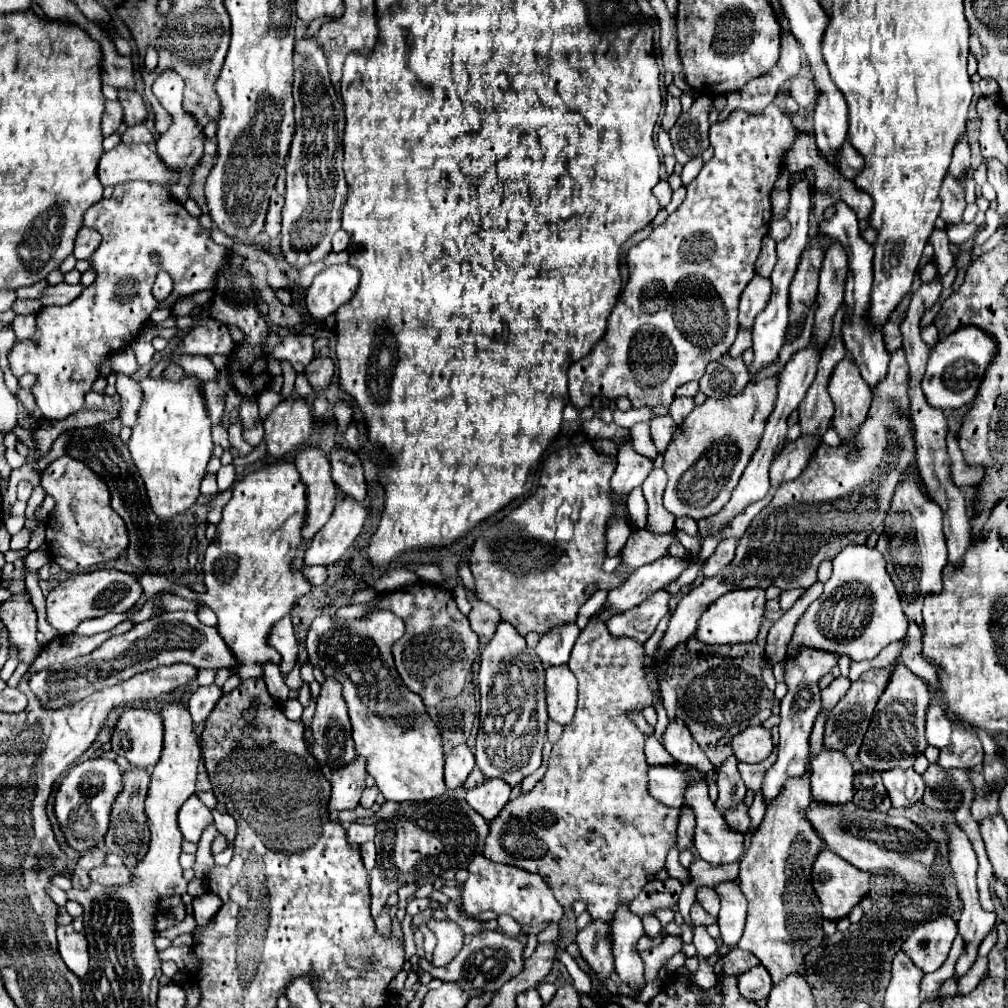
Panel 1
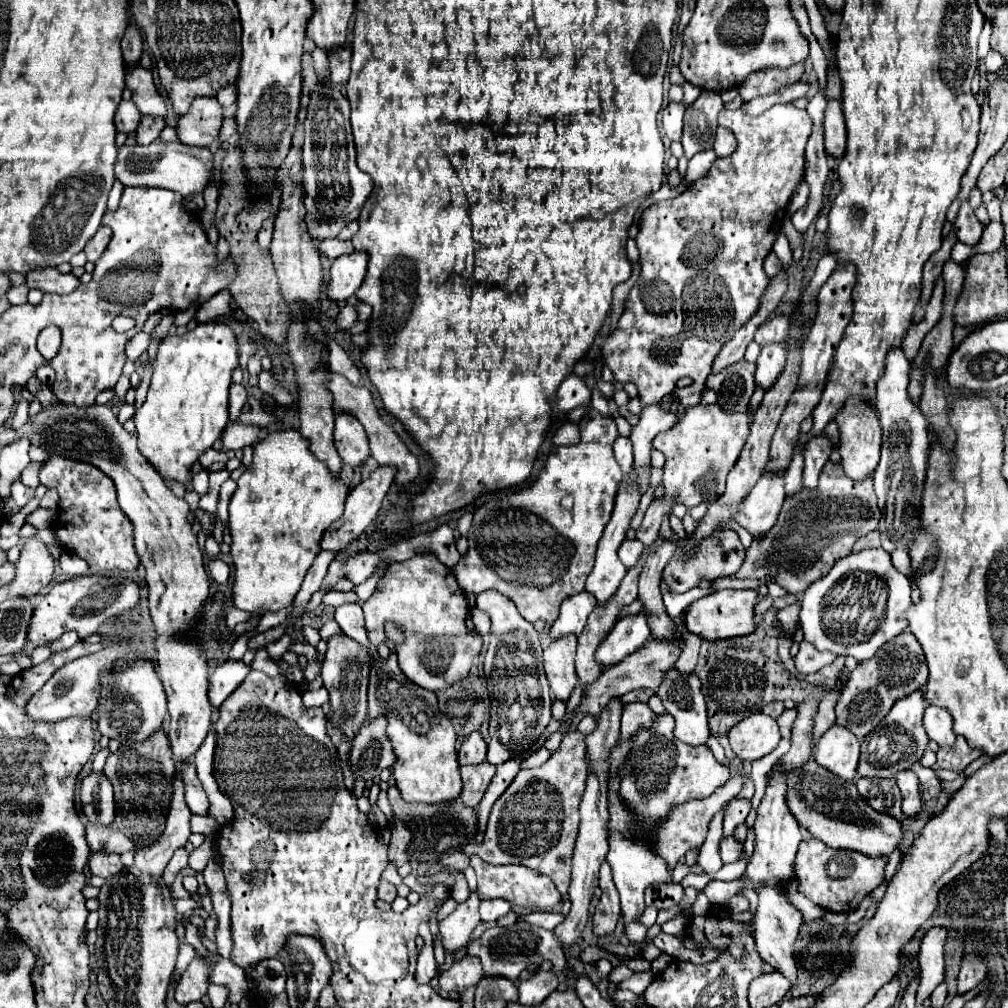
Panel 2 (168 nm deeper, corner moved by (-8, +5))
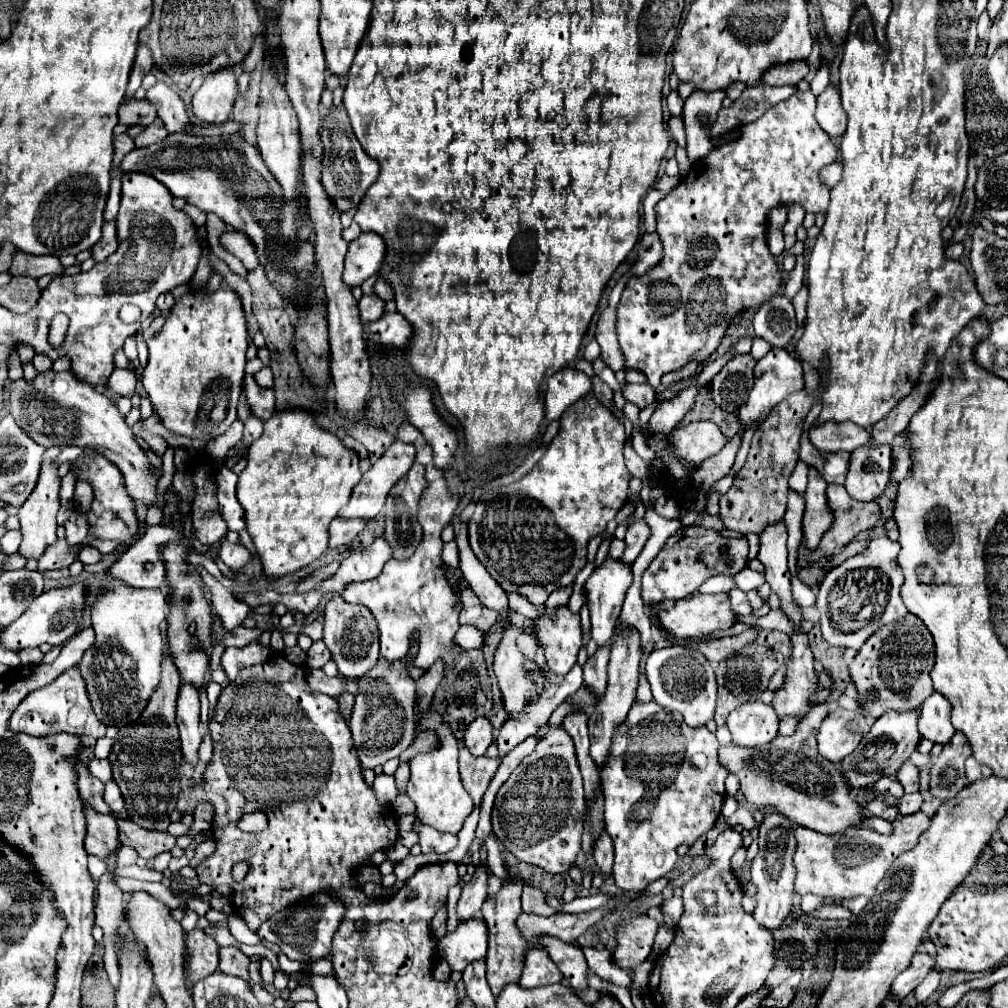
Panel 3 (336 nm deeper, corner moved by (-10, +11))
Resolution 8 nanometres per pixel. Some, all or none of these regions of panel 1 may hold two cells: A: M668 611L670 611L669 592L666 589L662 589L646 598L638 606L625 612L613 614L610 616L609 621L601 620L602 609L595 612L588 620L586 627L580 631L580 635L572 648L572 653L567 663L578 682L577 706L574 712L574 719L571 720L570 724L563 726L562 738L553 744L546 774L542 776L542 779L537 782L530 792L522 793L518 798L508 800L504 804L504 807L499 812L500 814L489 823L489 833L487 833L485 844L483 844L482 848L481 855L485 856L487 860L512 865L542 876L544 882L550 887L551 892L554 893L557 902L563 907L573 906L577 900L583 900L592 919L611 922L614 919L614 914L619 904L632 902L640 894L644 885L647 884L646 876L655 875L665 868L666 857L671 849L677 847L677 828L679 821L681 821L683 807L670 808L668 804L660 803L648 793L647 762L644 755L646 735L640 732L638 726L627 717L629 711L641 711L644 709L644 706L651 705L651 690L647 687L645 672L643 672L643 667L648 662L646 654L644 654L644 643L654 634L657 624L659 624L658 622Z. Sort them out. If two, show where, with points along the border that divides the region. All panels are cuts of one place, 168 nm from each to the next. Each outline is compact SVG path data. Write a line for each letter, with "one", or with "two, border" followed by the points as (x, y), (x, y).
A: two, border (605, 621), (607, 630), (612, 635), (616, 637), (629, 637), (643, 645)

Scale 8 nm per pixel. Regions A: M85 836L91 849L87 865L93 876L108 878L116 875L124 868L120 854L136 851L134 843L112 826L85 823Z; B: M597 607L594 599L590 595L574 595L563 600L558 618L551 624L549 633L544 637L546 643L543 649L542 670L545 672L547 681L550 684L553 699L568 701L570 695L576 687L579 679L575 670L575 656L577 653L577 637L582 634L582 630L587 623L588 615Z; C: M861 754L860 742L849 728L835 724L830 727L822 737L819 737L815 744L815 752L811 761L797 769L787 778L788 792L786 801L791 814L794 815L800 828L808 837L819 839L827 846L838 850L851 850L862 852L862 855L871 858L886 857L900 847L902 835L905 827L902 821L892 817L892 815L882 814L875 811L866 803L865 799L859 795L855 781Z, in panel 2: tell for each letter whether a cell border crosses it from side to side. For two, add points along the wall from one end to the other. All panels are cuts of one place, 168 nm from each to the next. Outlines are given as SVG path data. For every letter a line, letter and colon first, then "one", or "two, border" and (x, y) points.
A: two, border (91, 853), (94, 851), (101, 851), (103, 853), (112, 851), (119, 854)
B: two, border (576, 637), (573, 634), (567, 634), (546, 644)
C: two, border (812, 758), (839, 777), (854, 782)

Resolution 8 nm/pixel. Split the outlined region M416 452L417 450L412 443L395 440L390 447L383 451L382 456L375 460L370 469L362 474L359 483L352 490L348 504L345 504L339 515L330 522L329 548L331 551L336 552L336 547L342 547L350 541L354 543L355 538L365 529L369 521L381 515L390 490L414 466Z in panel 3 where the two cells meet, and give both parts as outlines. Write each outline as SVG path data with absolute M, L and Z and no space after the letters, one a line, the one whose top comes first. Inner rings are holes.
M395 440L390 447L383 451L382 456L375 460L370 469L362 474L359 483L352 490L348 504L345 504L339 512L340 516L346 518L360 517L362 519L373 519L380 516L383 508L385 508L385 501L390 490L414 466L416 452L417 450L412 443Z
M340 514L330 522L329 526L329 548L336 552L336 547L342 547L346 543L354 543L355 538L368 525L371 518L362 519L341 517Z

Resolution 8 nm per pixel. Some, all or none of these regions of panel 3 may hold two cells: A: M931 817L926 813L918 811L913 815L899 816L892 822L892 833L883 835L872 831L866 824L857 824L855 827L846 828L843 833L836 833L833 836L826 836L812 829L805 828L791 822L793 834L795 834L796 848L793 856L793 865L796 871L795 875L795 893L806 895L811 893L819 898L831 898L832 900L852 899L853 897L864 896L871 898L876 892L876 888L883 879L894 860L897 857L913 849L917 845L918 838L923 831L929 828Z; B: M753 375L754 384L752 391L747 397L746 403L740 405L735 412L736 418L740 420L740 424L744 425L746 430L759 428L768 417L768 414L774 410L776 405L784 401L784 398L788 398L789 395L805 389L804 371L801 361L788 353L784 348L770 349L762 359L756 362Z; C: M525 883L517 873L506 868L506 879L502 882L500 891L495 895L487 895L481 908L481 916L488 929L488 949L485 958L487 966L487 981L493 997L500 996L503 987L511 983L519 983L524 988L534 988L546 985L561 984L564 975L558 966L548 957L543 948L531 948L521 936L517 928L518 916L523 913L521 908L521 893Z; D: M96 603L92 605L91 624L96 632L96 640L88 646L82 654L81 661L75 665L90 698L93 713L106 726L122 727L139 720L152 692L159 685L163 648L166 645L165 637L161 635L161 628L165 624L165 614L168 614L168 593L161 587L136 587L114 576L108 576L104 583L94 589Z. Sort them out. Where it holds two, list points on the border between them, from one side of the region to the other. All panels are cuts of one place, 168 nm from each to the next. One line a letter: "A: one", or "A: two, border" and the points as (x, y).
A: one
B: one
C: two, border (530, 947), (524, 956), (518, 979), (519, 982)
D: one

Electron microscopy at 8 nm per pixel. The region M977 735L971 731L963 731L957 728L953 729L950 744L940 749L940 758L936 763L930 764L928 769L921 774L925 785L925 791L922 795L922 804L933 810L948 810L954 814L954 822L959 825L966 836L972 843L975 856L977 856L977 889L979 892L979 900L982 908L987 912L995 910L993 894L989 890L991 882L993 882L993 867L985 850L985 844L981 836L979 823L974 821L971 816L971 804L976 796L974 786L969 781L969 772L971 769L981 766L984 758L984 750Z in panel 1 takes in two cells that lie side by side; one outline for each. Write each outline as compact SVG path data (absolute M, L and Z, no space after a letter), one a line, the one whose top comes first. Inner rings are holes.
M954 728L950 744L940 749L937 767L945 771L953 771L953 769L970 771L981 766L984 750L980 742L978 736L971 731Z
M936 763L930 764L928 769L921 774L922 780L925 785L925 791L922 795L922 804L933 810L948 810L954 814L954 822L959 825L966 836L972 843L975 856L977 856L978 869L977 869L977 889L979 892L979 900L982 908L987 912L993 912L995 910L993 900L993 894L989 890L991 882L993 882L994 874L993 867L985 850L985 844L981 836L979 823L974 821L971 816L971 804L976 796L974 786L969 781L969 772L961 769L953 769L953 771L945 771L943 768L937 767Z

